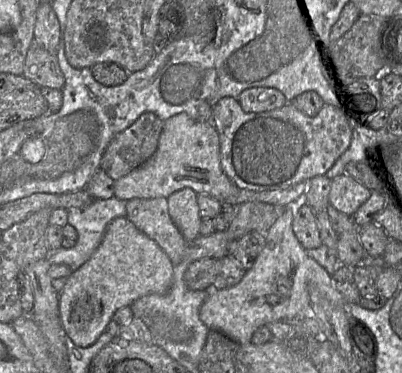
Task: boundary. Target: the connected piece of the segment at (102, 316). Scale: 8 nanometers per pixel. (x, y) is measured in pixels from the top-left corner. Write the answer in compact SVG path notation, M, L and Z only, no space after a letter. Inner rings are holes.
M126 217L112 220L92 256L66 280L59 294L59 317L66 335L80 347L93 345L115 312L150 294L166 294L173 283L171 260Z

